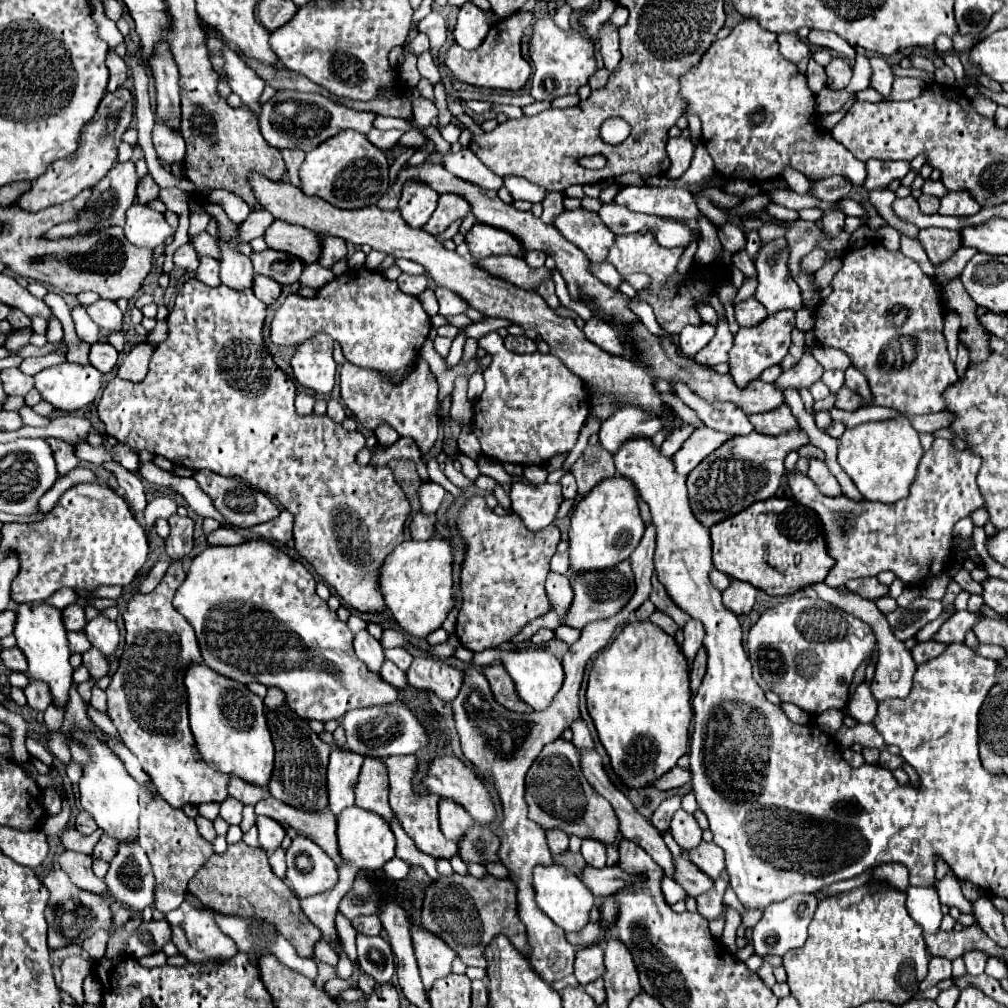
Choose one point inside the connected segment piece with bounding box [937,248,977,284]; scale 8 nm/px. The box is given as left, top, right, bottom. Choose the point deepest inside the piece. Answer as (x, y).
(953, 266)

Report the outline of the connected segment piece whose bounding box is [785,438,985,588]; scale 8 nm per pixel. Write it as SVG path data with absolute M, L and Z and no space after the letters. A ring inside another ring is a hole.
M945 438L933 440L931 450L927 450L921 458L919 474L911 486L911 494L905 500L899 500L895 504L869 502L865 498L863 500L851 500L845 494L825 496L823 492L819 492L815 482L811 482L811 478L797 472L797 466L795 466L797 460L799 460L797 452L791 452L785 458L787 486L791 490L791 498L795 502L811 508L823 524L827 550L829 550L829 556L835 560L827 578L823 580L823 584L827 584L829 588L843 586L847 580L853 580L853 578L877 576L879 572L885 572L885 570L893 572L905 586L923 584L927 578L951 568L951 564L953 564L951 562L953 560L953 526L961 518L971 516L971 512L985 508L985 500L983 500L981 490L977 486L977 474L981 468L981 458L971 450L957 450L951 444L951 440L945 440Z

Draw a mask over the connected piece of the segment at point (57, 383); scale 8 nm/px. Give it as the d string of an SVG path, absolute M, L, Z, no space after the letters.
M59 364L35 374L35 388L55 410L75 412L97 398L103 374L93 366Z

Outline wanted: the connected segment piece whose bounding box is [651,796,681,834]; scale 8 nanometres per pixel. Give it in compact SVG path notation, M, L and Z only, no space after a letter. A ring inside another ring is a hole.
M673 796L673 798L667 798L657 810L655 814L651 816L651 824L659 830L659 834L665 834L669 830L669 822L673 818L673 814L679 810L681 806L681 798L679 796Z

